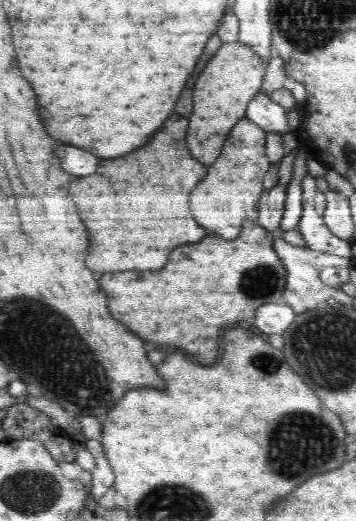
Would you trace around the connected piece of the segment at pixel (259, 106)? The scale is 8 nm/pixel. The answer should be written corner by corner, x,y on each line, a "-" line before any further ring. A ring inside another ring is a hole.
260,91
251,99
246,108
245,117
263,130
279,133
281,136
293,131
287,123
285,108
273,101
270,95
263,93
263,91

